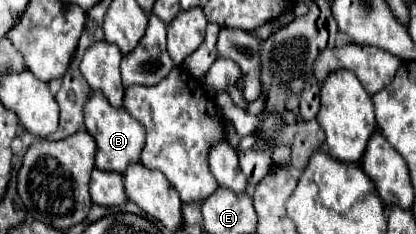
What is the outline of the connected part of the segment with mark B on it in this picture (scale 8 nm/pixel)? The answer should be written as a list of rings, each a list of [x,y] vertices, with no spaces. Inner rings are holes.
[[[94,91],[84,105],[84,125],[86,125],[86,131],[96,139],[96,145],[98,145],[96,167],[100,171],[114,171],[124,175],[130,163],[140,161],[140,151],[144,143],[144,127],[134,117],[130,117],[124,109],[112,107],[108,99],[98,91]]]

